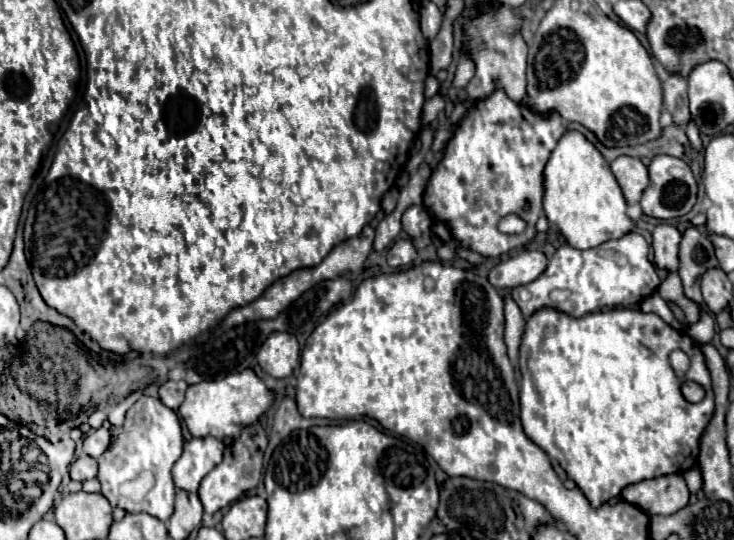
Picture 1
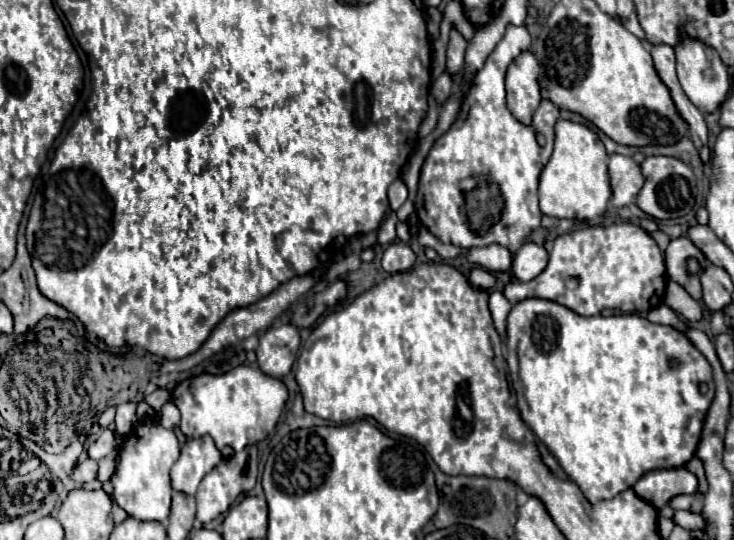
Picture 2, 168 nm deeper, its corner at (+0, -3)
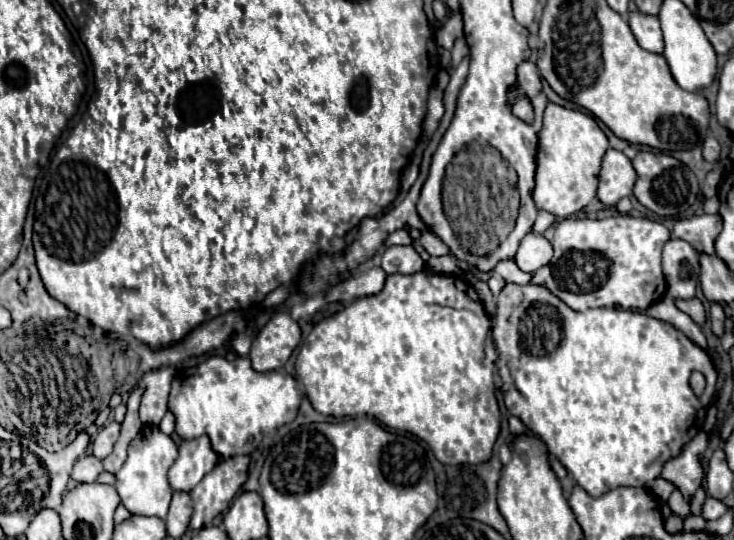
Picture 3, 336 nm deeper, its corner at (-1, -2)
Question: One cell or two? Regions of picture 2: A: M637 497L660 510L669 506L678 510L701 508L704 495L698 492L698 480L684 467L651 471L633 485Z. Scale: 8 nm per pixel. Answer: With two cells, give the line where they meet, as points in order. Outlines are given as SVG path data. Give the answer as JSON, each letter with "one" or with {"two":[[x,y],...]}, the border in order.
{"A":{"two":[[697,492],[677,494],[668,503],[669,505]]}}

